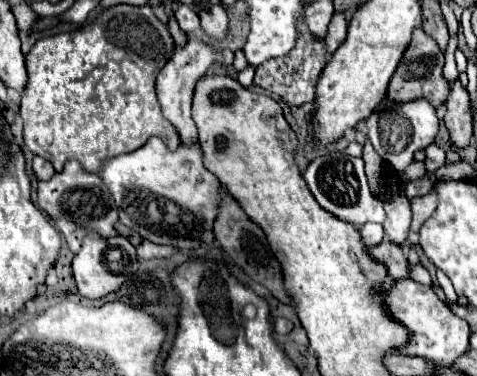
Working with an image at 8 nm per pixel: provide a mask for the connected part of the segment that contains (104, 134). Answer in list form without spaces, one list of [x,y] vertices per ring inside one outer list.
[[[119,4],[105,8],[99,16],[75,32],[63,32],[47,38],[39,38],[25,58],[27,84],[21,94],[19,116],[25,124],[25,144],[29,150],[49,160],[55,172],[63,170],[63,164],[71,158],[79,160],[85,170],[99,172],[105,158],[115,158],[141,148],[151,136],[165,142],[169,150],[177,150],[181,140],[177,130],[161,114],[161,106],[155,94],[155,78],[173,52],[173,38],[169,30],[155,18],[151,6],[127,6]]]

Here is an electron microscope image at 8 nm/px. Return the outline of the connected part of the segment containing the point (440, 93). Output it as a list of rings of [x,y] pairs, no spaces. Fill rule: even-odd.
[[[423,28],[413,30],[413,40],[407,46],[403,58],[399,60],[399,66],[395,68],[389,88],[387,88],[387,100],[389,102],[411,102],[411,100],[427,100],[435,108],[445,104],[449,96],[449,82],[443,78],[443,52],[437,46],[437,42],[423,32]]]

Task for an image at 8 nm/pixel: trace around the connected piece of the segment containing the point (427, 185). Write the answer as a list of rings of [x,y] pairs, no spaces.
[[[427,172],[423,178],[419,178],[419,180],[415,180],[415,182],[409,182],[409,184],[405,186],[405,196],[407,196],[409,200],[413,200],[413,198],[417,198],[417,196],[423,196],[423,194],[427,194],[427,192],[435,186],[435,182],[437,182],[435,174]]]

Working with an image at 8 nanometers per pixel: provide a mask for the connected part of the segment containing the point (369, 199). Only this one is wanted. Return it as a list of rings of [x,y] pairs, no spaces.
[[[327,152],[327,154],[315,158],[307,166],[303,178],[305,178],[311,194],[315,196],[315,200],[333,216],[337,216],[345,222],[351,222],[355,226],[363,226],[365,222],[381,224],[385,220],[383,204],[379,204],[379,200],[369,192],[361,158],[353,158],[345,152]]]

